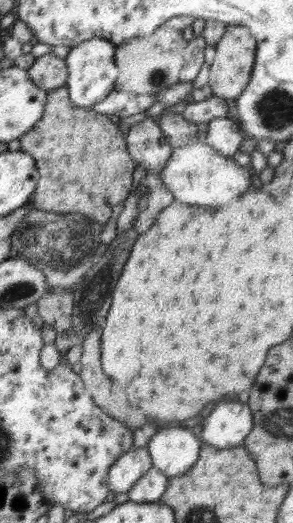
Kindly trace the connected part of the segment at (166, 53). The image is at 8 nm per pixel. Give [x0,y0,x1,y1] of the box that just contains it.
[114,24,188,94]

